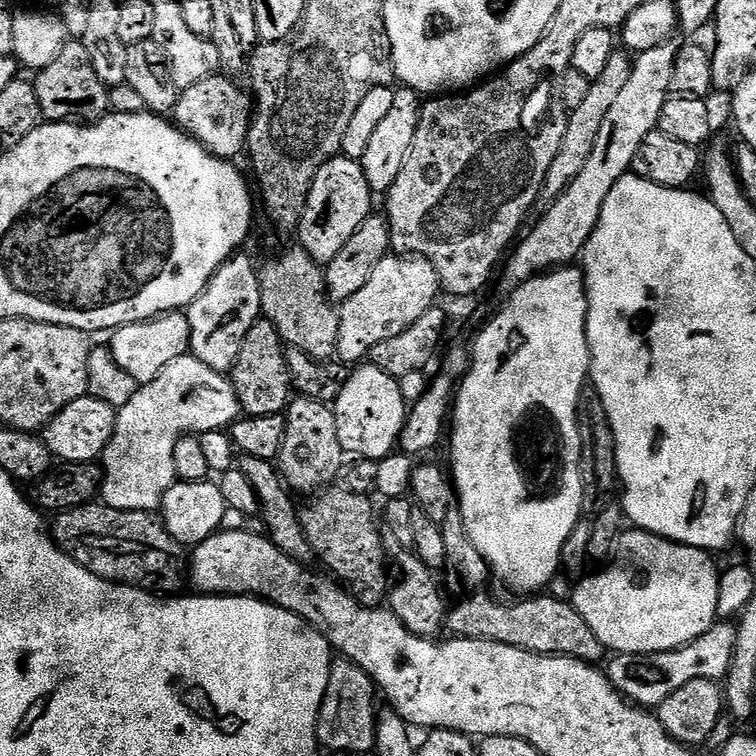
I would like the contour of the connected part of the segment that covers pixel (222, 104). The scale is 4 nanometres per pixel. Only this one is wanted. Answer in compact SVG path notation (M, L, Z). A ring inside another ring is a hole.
M217 74L198 82L198 86L190 86L181 91L174 120L188 135L223 160L235 161L236 155L245 151L248 143L248 129L252 126L254 100L247 91L244 92L235 84L228 74Z

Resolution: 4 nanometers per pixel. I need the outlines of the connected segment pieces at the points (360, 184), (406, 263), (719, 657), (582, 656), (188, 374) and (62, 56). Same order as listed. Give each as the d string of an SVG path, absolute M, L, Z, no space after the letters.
M343 154L332 157L320 167L310 186L306 210L298 229L299 247L304 248L316 264L329 264L373 211L372 199L374 193L366 182L360 161Z
M389 254L374 266L374 274L366 281L366 286L358 290L352 297L346 298L338 308L338 346L336 356L344 366L356 366L365 358L371 357L374 346L378 342L386 342L390 338L398 338L406 326L414 326L426 310L437 303L436 295L441 295L440 279L421 256L401 256Z
M717 622L712 625L706 634L702 634L681 648L675 648L669 652L652 652L649 656L630 656L627 654L613 655L607 661L606 675L608 680L616 688L624 699L631 704L649 710L660 707L674 690L682 690L686 682L695 680L723 681L728 675L734 646L736 645L736 627L732 622Z
M479 592L468 594L457 608L455 605L449 611L446 628L453 637L489 640L527 652L536 652L540 656L569 656L593 666L599 665L600 659L605 659L604 643L598 638L598 634L594 634L594 630L590 630L590 626L586 626L586 618L582 618L582 614L578 614L578 610L567 599L544 596L548 594L528 594L517 599L520 600L517 604L511 604L508 600L495 600L494 597Z
M191 354L174 358L174 362L170 362L170 366L166 366L166 370L162 370L158 378L154 378L154 382L139 385L134 398L130 398L125 408L117 411L114 434L102 457L99 499L114 510L155 513L166 490L170 490L170 486L177 481L174 442L178 442L180 436L227 429L241 419L241 416L236 391L225 373L210 370L206 362L198 362L198 358Z
M69 39L50 66L35 73L34 83L38 94L40 115L48 122L95 122L107 116L108 87L98 78L90 63L90 53L79 39Z

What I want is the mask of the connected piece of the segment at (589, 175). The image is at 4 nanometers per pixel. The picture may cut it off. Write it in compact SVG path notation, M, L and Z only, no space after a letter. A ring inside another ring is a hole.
M669 42L654 46L654 50L641 52L633 59L630 78L622 89L622 95L606 113L586 166L582 166L578 178L574 178L574 182L566 186L562 195L545 207L548 209L545 210L544 217L532 229L529 227L519 243L511 249L507 257L508 265L507 260L503 265L504 284L508 290L515 290L532 277L549 270L571 265L575 261L572 259L575 256L577 259L583 253L590 234L594 234L594 226L598 226L602 202L606 202L610 190L614 190L617 182L629 175L634 154L638 154L638 146L642 146L642 138L657 131L662 106L672 92L676 49L677 45Z

